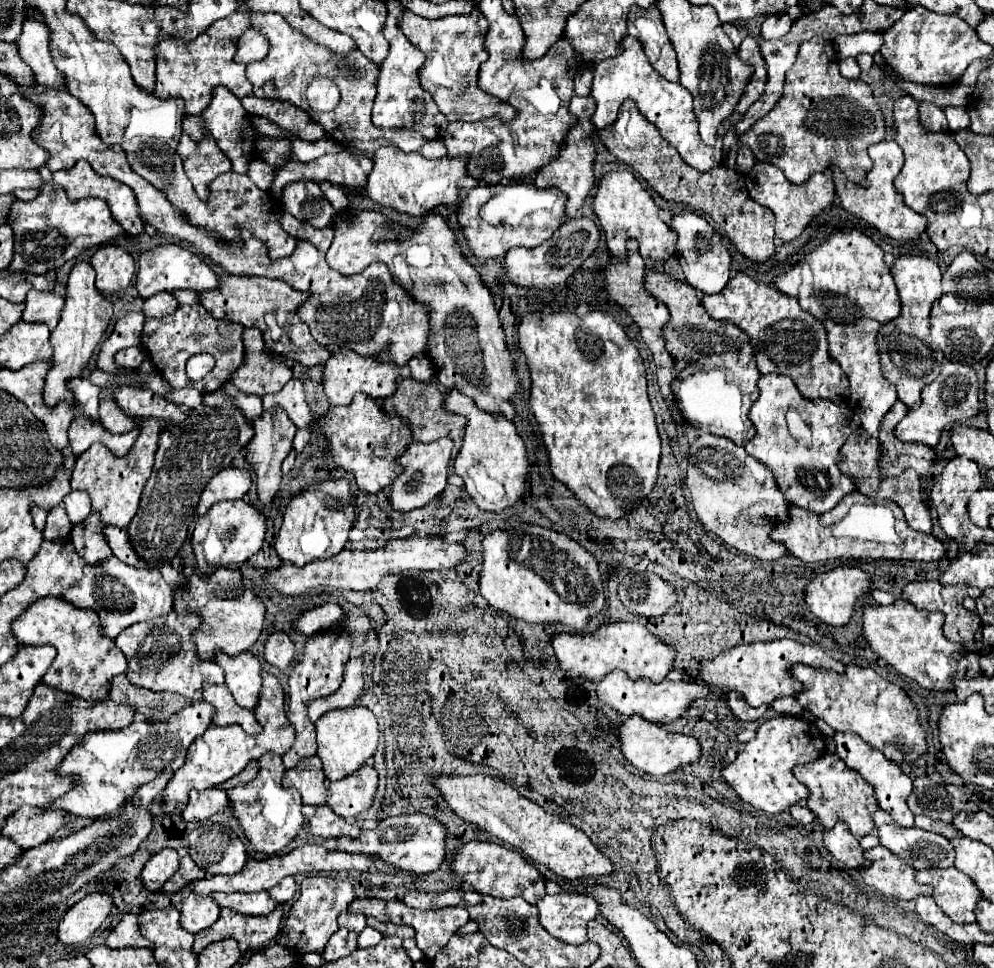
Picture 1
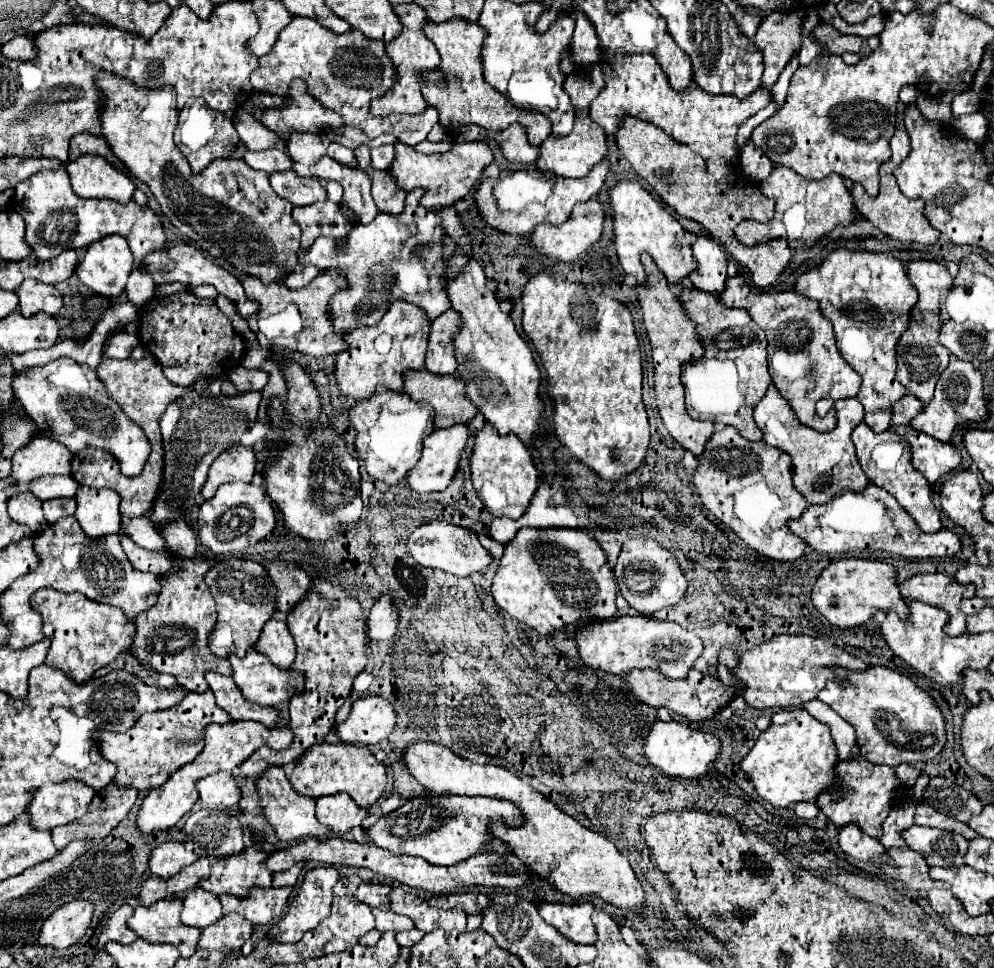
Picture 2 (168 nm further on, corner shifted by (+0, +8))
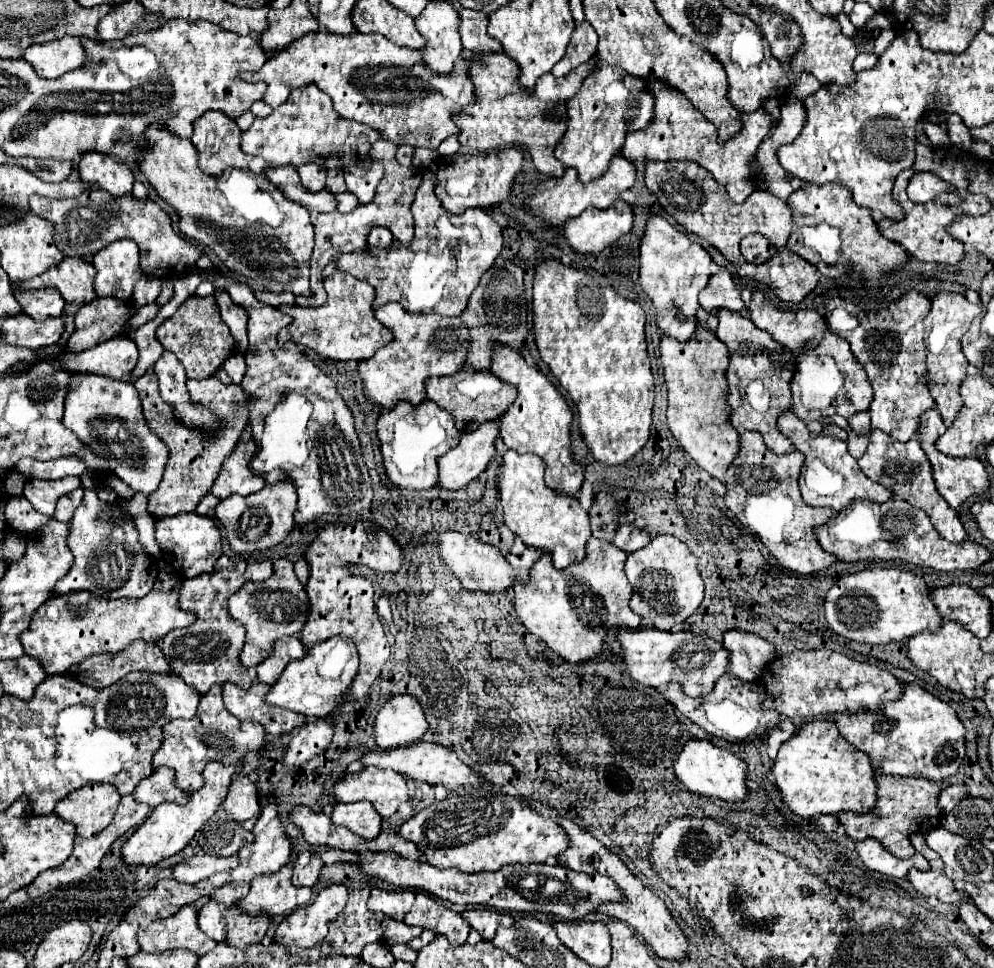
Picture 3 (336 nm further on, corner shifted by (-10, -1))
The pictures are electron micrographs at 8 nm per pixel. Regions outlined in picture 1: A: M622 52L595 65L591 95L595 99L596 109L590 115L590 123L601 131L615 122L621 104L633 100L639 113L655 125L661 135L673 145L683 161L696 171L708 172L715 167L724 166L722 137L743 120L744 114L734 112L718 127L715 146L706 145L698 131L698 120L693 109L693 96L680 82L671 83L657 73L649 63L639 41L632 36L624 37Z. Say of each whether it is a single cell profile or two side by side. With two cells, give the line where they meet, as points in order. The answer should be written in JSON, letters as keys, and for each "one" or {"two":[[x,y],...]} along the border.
{"A":"one"}

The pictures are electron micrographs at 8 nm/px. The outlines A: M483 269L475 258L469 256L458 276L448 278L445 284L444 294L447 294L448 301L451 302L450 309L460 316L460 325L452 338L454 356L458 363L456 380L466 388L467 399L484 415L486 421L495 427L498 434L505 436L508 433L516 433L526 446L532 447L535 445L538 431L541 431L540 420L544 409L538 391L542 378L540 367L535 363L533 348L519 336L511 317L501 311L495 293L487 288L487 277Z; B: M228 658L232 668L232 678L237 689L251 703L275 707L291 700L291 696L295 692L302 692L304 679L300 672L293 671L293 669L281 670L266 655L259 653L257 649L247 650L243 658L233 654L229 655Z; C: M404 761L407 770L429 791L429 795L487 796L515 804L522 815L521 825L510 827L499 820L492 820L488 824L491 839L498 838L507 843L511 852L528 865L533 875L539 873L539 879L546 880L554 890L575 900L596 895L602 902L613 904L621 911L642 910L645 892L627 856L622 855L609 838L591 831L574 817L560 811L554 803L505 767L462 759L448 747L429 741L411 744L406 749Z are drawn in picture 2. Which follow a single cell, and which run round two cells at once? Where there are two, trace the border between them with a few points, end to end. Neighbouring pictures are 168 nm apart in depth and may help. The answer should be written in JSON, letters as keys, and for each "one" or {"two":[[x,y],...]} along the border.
{"A":"one","B":"one","C":"one"}

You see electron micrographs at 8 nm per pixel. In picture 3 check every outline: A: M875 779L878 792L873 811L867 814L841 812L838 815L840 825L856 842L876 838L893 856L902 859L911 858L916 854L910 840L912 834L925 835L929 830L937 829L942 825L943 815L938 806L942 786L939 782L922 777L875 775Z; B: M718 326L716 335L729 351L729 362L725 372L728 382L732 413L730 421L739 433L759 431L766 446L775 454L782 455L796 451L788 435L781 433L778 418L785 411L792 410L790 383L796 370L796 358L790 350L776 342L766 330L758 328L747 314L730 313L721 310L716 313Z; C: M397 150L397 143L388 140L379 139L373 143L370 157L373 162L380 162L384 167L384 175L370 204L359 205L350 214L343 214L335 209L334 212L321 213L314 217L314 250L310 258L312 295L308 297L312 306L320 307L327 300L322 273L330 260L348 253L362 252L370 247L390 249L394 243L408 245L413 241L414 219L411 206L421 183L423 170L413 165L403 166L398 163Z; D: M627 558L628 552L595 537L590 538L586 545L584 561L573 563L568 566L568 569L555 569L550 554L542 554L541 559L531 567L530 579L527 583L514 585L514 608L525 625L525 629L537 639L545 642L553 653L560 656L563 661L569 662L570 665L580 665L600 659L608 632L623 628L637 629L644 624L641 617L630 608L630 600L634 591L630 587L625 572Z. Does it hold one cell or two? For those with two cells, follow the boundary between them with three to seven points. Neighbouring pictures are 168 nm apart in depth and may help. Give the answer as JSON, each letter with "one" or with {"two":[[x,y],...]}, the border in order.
{"A":"one","B":"one","C":{"two":[[396,242],[385,227],[376,225],[367,236],[367,247]]},"D":"one"}

